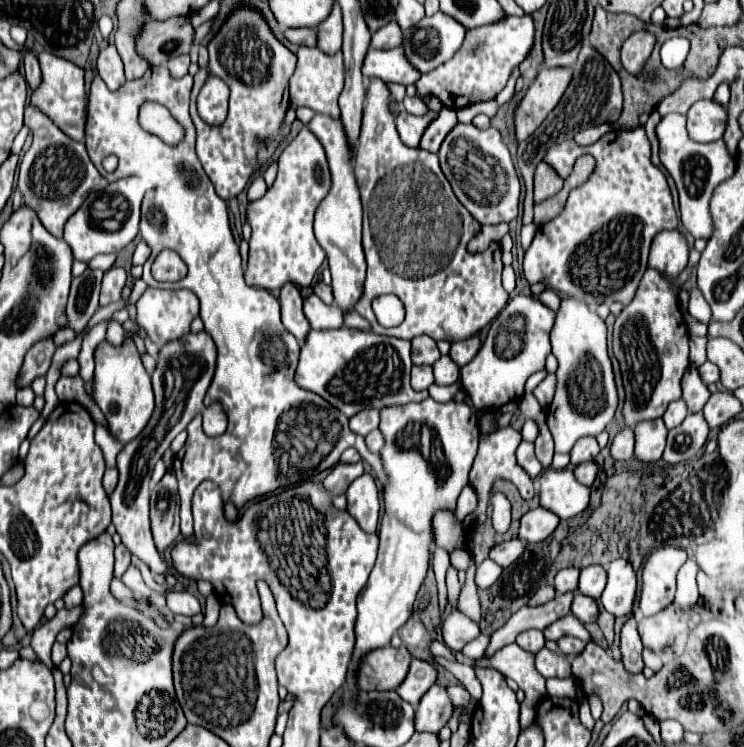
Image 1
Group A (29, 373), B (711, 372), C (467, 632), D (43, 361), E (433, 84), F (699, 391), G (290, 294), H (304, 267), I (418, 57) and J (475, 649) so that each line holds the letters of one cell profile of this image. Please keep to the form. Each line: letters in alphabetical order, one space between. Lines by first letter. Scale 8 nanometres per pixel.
A D
B
C
E
F
G
H
I
J

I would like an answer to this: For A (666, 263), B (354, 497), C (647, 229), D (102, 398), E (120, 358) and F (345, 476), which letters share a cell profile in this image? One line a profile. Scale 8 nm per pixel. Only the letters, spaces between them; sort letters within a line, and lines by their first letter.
A
B
C
D E
F

